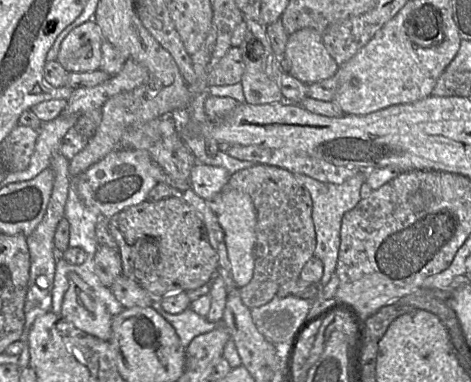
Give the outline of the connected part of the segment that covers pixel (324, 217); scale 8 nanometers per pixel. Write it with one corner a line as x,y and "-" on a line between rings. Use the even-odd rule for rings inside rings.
360,171
341,184
325,183
304,174
293,174
298,183
303,185
312,198
312,220
316,234
314,257
323,262
324,271
319,283
322,288
335,274
340,247
340,229
344,214
353,209
361,200
360,188
365,183
366,171

